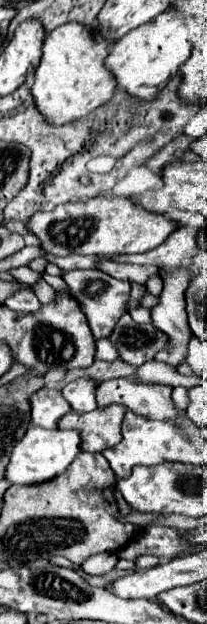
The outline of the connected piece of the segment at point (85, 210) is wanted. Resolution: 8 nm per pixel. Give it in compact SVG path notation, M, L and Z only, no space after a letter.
M93 197L87 203L63 203L53 211L39 211L27 221L27 229L39 239L41 249L51 255L145 253L159 247L175 227L177 225L173 221L135 207L127 197Z

